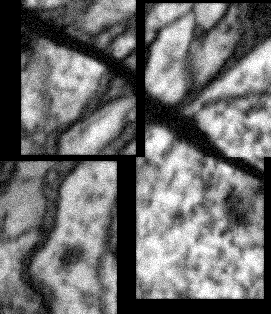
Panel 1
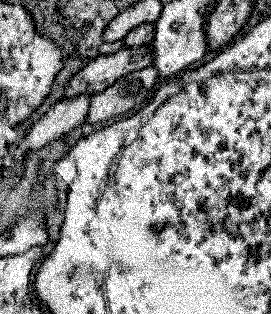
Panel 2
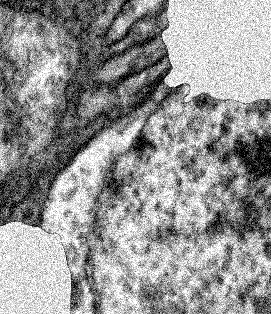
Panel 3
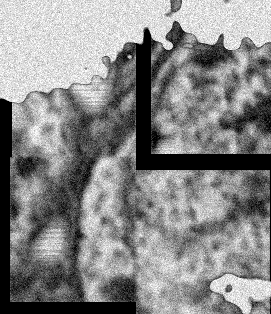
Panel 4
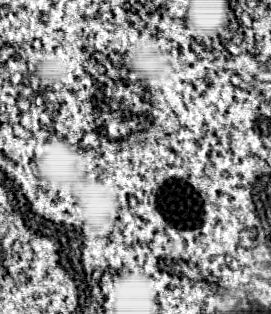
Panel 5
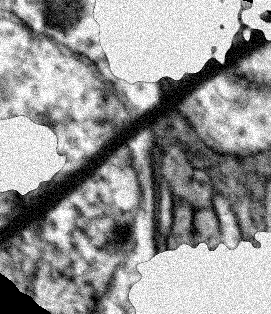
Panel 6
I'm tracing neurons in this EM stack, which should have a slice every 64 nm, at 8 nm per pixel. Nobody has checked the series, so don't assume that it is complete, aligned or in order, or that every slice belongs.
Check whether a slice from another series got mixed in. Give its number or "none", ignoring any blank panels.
5

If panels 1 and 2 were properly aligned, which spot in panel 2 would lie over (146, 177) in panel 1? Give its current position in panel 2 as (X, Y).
(118, 194)

